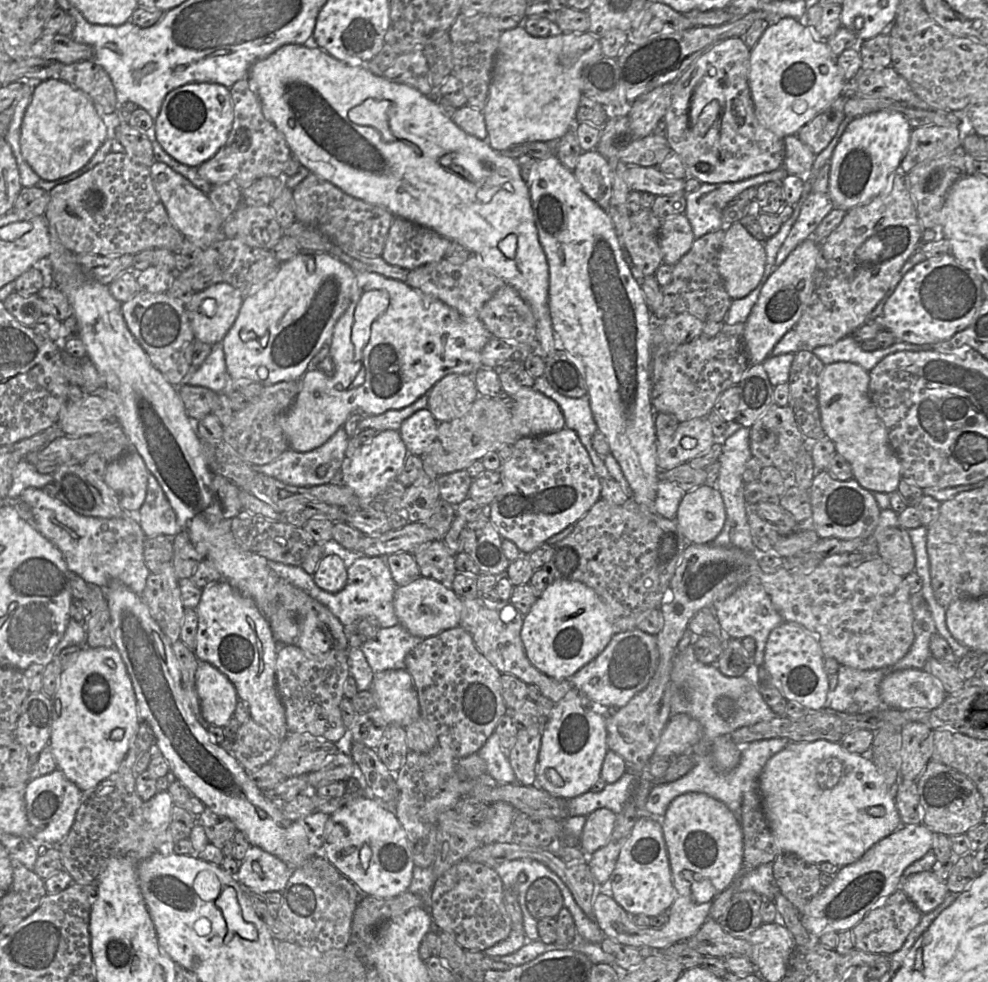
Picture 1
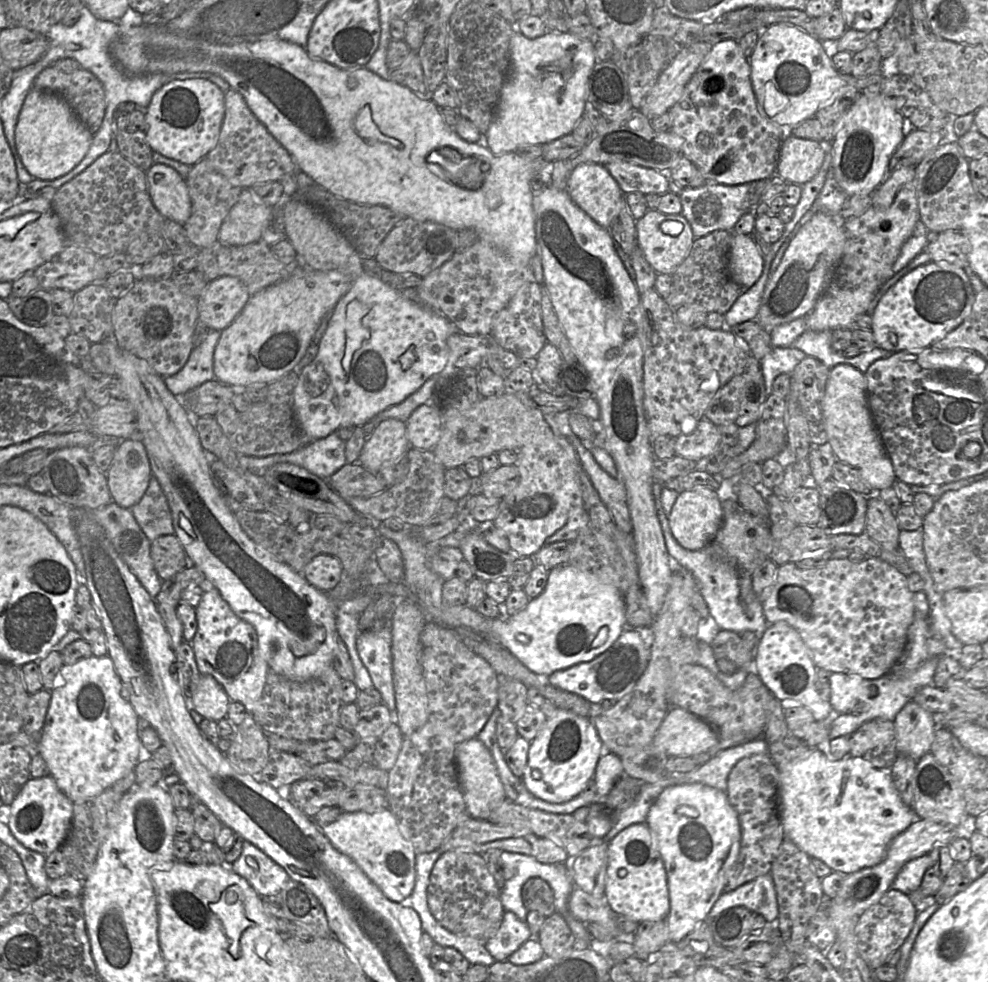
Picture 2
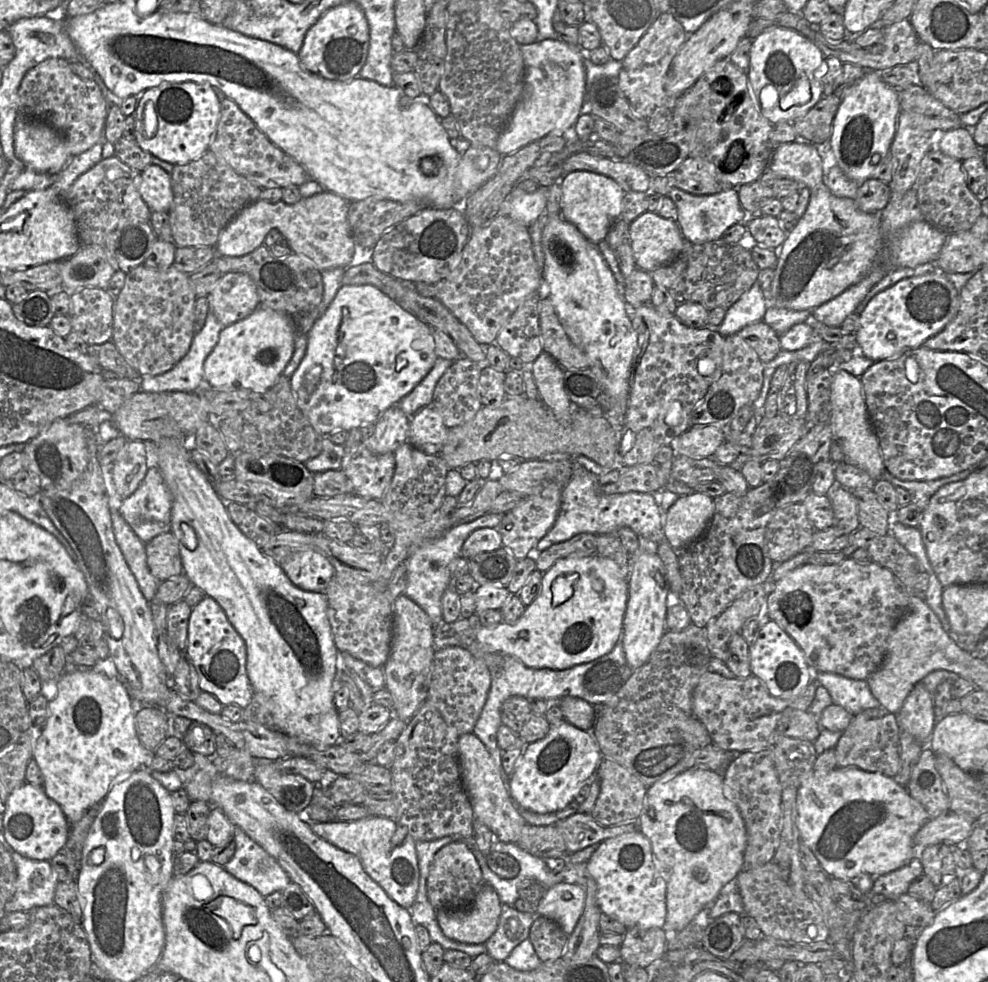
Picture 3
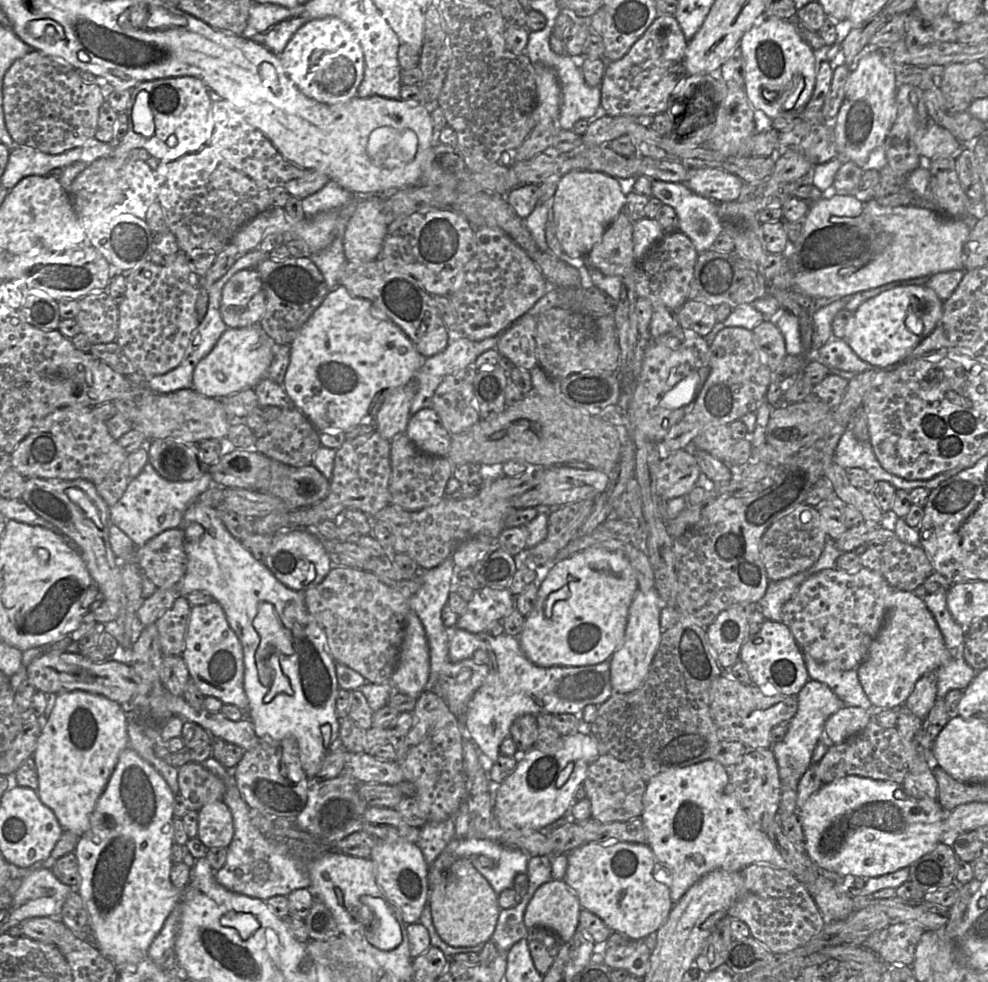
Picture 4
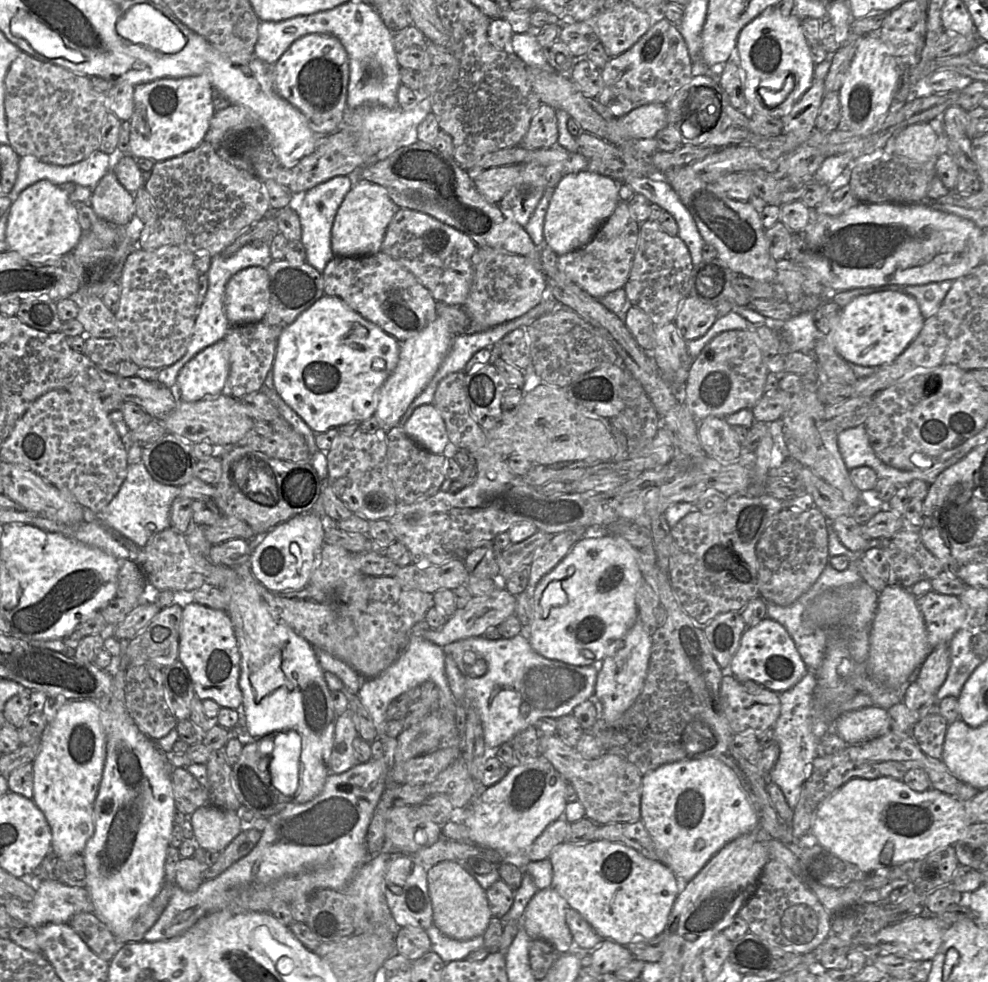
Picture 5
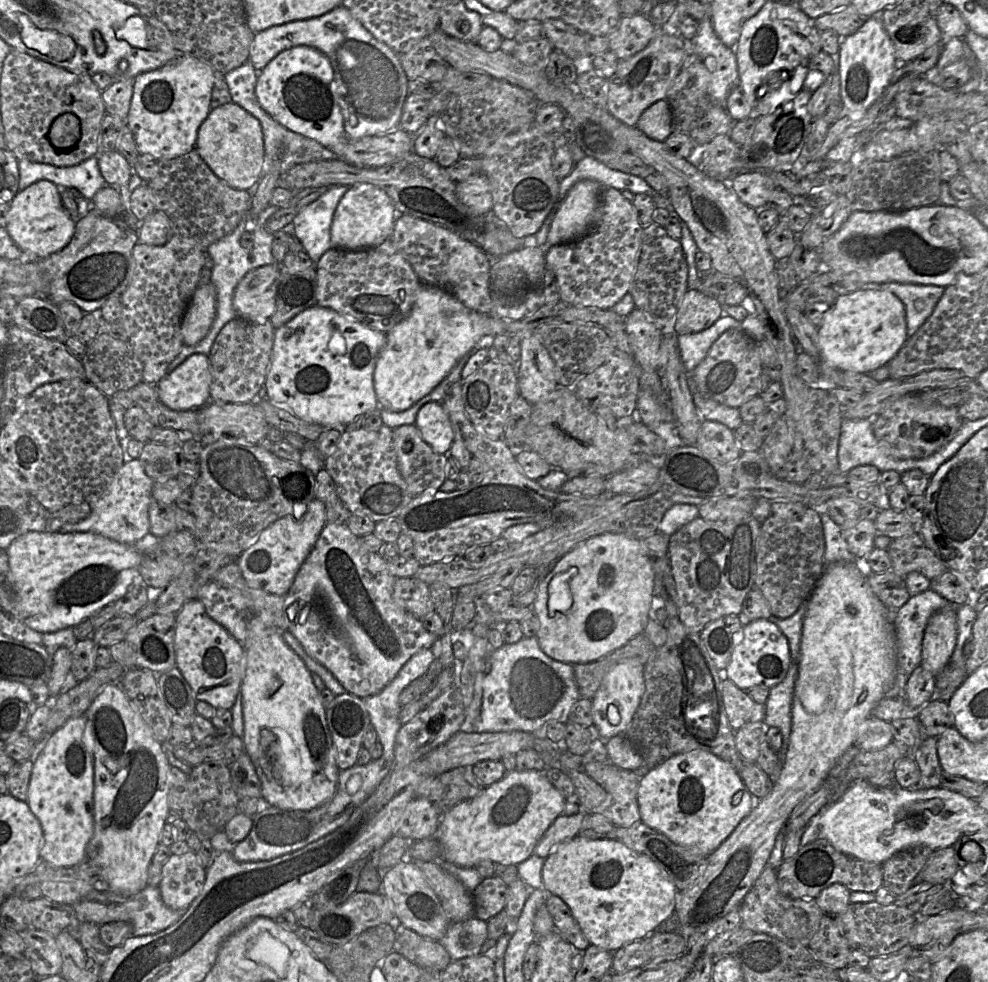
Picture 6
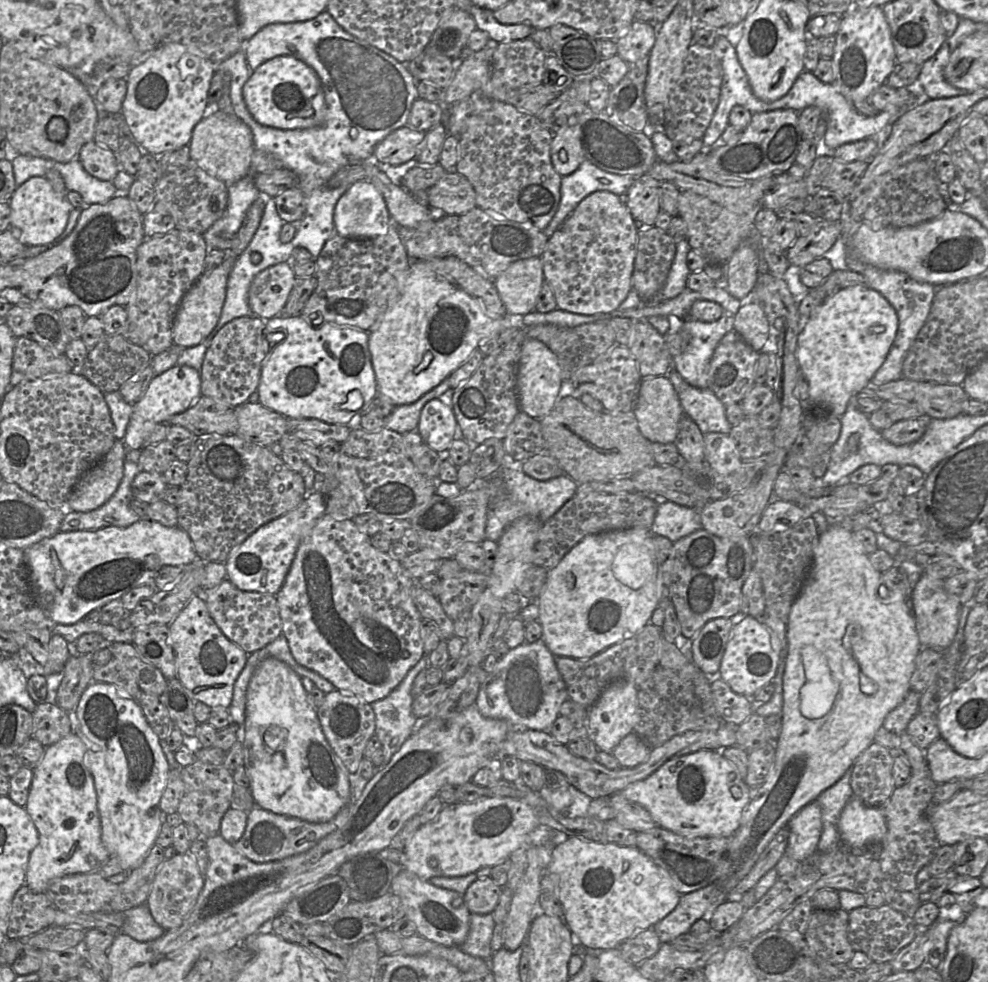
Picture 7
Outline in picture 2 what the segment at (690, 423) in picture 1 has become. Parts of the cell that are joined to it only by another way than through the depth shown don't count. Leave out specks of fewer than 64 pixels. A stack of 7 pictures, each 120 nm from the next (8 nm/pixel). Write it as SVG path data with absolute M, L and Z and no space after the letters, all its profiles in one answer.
M701 419L695 430L675 439L675 455L702 463L721 444L717 426L707 419Z

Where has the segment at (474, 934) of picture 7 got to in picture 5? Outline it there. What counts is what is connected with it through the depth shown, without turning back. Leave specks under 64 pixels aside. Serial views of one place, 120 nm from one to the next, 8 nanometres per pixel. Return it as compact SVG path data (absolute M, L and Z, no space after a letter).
M434 923L426 932L431 942L431 951L438 954L445 963L464 960L471 952L484 947L483 936L455 940L443 934Z

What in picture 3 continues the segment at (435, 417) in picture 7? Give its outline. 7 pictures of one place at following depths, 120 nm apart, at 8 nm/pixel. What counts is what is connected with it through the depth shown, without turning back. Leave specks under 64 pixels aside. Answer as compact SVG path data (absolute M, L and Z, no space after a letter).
M432 406L421 408L410 419L409 442L428 454L438 454L448 434L441 414Z

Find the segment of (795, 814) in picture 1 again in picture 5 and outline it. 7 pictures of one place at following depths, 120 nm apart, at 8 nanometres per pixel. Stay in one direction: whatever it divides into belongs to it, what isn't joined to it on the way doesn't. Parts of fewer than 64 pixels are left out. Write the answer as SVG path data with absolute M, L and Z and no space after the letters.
M892 777L852 778L818 805L810 833L835 856L873 873L954 845L971 824L964 802L932 787L917 792Z

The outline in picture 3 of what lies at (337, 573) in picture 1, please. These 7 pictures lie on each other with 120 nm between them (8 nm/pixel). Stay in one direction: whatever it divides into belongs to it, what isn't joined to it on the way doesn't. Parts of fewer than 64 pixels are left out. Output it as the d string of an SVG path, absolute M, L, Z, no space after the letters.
M315 550L297 552L279 564L289 579L306 591L325 592L335 575L330 560Z

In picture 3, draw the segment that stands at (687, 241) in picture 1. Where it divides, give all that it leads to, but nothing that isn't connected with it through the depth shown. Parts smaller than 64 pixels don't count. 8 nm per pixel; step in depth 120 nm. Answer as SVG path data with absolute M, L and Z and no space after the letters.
M646 211L630 223L630 244L637 268L649 273L670 263L683 250L685 238L677 222Z

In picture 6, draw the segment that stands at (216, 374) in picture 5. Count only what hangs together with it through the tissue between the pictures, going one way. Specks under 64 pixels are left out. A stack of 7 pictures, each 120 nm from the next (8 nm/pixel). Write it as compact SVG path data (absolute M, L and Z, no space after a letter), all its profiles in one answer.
M202 353L189 356L157 384L164 405L173 410L199 409L210 400L209 357Z

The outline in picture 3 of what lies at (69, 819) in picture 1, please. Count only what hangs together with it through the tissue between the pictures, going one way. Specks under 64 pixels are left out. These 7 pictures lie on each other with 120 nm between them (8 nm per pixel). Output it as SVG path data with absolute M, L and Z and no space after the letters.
M25 782L9 794L2 831L13 850L22 856L32 860L50 861L55 855L62 852L68 839L70 825L59 804L46 795L42 786L34 786Z

